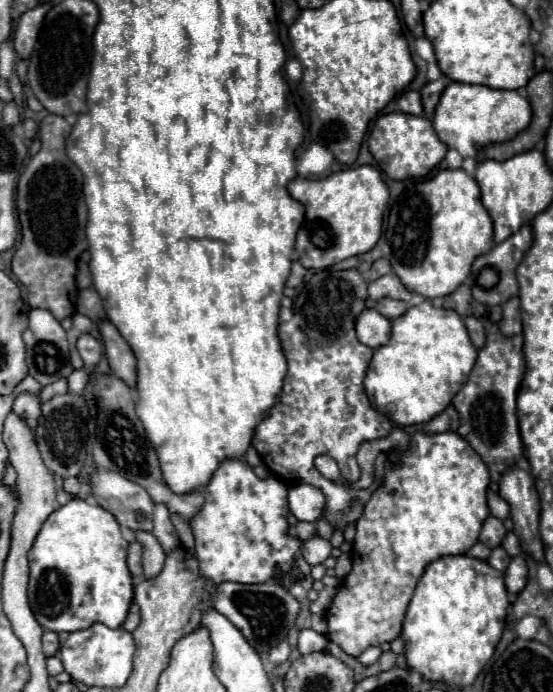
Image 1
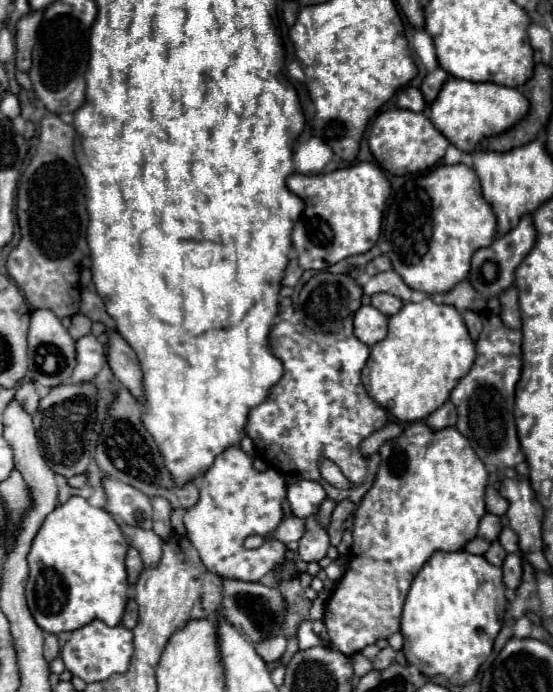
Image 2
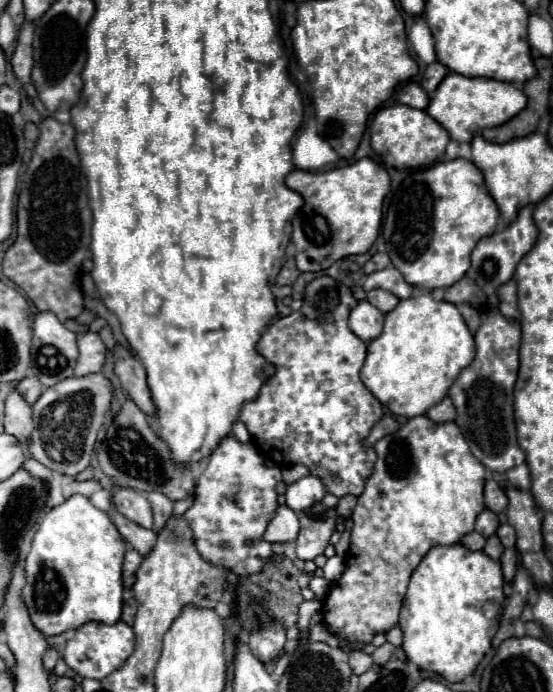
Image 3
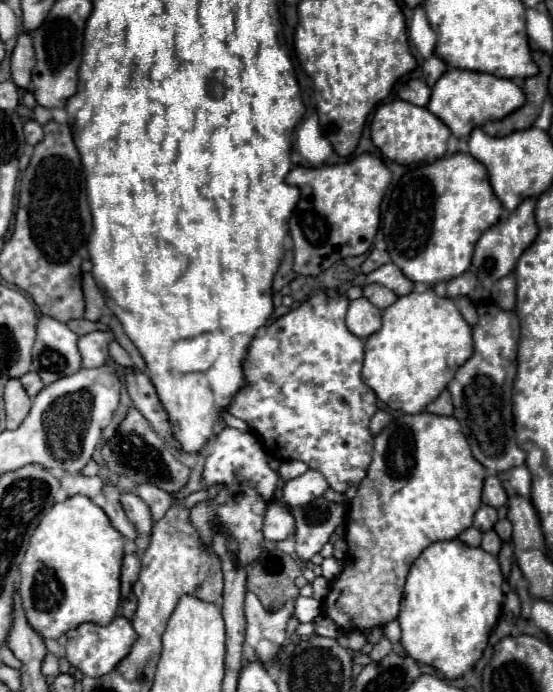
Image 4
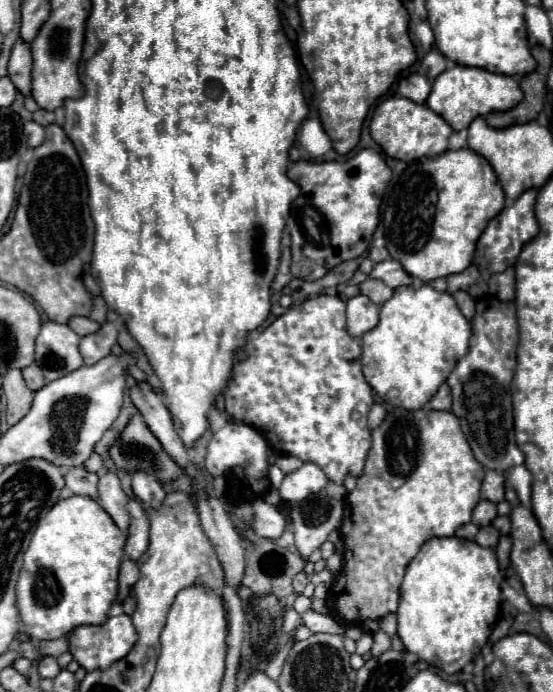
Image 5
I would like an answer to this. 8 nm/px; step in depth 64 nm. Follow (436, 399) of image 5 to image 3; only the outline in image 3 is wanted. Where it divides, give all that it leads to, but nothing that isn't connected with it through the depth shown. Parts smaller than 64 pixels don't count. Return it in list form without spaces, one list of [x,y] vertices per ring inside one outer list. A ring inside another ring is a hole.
[[[446,396],[442,402],[438,402],[436,406],[432,406],[432,408],[426,412],[426,416],[428,416],[430,420],[434,420],[434,422],[450,422],[450,420],[454,420],[454,418],[456,418],[456,410],[454,410],[454,406],[452,406],[450,396]]]

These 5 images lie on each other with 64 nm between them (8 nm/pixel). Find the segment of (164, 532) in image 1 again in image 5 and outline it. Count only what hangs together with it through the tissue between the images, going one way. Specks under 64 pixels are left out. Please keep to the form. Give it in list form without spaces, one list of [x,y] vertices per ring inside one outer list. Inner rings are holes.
[[[136,470],[136,474],[132,474],[132,488],[136,498],[140,498],[142,502],[146,502],[148,506],[160,506],[162,498],[164,498],[164,490],[160,486],[160,482],[156,478],[152,478],[152,474],[144,474],[144,470]]]

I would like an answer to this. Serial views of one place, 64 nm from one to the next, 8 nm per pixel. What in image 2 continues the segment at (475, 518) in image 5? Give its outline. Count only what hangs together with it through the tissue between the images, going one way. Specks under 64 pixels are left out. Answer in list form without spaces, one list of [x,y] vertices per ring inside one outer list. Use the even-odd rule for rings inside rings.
[[[484,514],[480,518],[480,524],[478,524],[478,536],[484,538],[486,542],[494,542],[502,532],[502,524],[500,524],[500,518],[494,516],[494,514]]]

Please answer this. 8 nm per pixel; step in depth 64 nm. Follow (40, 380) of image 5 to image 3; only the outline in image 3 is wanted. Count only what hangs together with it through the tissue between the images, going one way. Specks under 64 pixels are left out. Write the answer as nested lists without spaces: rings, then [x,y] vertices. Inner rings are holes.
[[[34,376],[20,380],[16,388],[18,388],[18,392],[26,398],[26,402],[30,402],[30,404],[34,404],[36,398],[38,398],[38,396],[42,394],[42,390],[44,390],[44,386],[40,384],[40,380],[34,378]]]

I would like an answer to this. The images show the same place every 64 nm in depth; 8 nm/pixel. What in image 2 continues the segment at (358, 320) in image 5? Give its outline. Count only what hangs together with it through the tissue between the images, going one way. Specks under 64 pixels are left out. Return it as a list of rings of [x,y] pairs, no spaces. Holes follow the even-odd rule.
[[[360,306],[354,312],[354,334],[368,346],[374,346],[388,332],[388,316],[380,314],[374,306]]]

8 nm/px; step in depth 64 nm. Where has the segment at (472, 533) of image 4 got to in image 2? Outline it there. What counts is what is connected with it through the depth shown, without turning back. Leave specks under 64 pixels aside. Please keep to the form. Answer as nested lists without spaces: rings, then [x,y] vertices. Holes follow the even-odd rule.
[[[476,536],[476,538],[472,538],[472,540],[464,546],[464,550],[468,550],[470,554],[484,554],[484,552],[488,550],[488,546],[490,546],[490,544],[488,544],[484,538],[478,538],[478,536]]]

